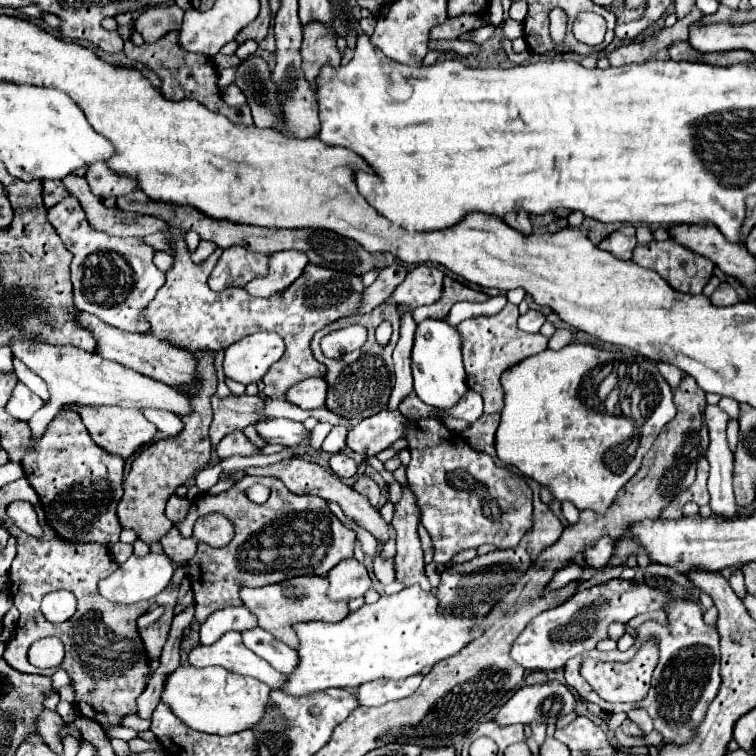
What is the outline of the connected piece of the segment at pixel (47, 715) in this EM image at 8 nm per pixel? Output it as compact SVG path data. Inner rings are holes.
M43 709L41 715L37 717L37 729L39 729L39 735L43 737L43 741L57 753L57 755L63 755L63 743L61 743L61 737L59 737L59 731L65 727L63 719L59 713L55 711L47 711Z

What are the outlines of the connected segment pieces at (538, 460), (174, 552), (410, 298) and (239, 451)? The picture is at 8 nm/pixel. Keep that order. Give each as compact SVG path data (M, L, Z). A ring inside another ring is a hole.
M571 343L561 351L545 349L535 357L523 359L521 365L505 369L501 381L505 407L495 433L497 457L505 465L511 465L525 477L537 481L541 487L547 487L561 503L571 501L579 511L591 509L595 513L607 513L619 489L639 471L645 453L651 449L663 425L675 417L673 391L661 379L653 361L631 363L627 371L621 365L621 359L599 363L595 347ZM609 373L617 373L615 387L619 391L619 399L613 409L607 409L609 405L599 399L599 383L603 383Z
M171 527L171 531L161 539L163 551L179 565L185 567L187 561L191 557L195 557L195 549L197 549L197 539L183 539L179 529Z
M417 265L405 277L405 281L393 291L391 299L397 305L421 307L439 299L443 287L443 273L433 265Z
M235 431L235 433L229 433L227 437L223 437L223 439L219 441L219 445L215 447L215 451L217 451L217 455L219 455L221 459L225 459L225 457L229 457L229 455L257 455L257 453L261 453L261 449L255 447L255 445L243 435L243 431Z

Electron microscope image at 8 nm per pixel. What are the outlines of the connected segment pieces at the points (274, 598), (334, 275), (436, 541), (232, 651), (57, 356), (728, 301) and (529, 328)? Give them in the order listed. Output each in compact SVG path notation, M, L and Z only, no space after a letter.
M303 575L303 577L293 577L281 583L271 583L267 587L247 587L241 585L241 601L243 605L257 617L257 623L261 629L273 633L279 641L287 643L289 647L297 649L299 641L295 631L291 629L293 623L299 621L341 621L347 617L349 609L345 601L333 603L327 599L327 579L317 577L317 575Z
M173 231L163 233L171 239L173 267L165 273L165 285L157 291L155 299L145 309L145 315L151 321L151 331L157 339L169 341L175 347L189 351L221 351L227 349L233 341L239 341L255 331L273 331L283 337L287 349L283 357L273 365L273 369L269 369L263 377L263 393L269 393L269 397L285 399L285 393L291 389L291 385L307 377L325 377L327 367L313 357L309 343L319 329L339 317L351 315L351 309L359 305L365 291L361 277L307 263L307 269L299 279L271 297L251 297L245 289L223 289L215 293L209 289L207 280L221 257L221 248L217 247L205 261L193 263L185 235Z
M381 409L375 417L367 417L359 421L347 435L347 447L351 447L353 451L361 455L367 453L367 455L375 456L391 447L398 439L407 439L409 443L407 449L411 453L411 461L407 465L407 481L409 481L411 491L417 497L417 505L421 509L421 523L429 531L433 547L435 547L435 557L425 567L426 575L433 588L440 583L440 573L437 572L439 563L449 563L451 557L455 557L457 553L465 549L477 549L483 543L491 543L497 549L511 549L519 545L523 535L533 525L531 489L521 475L515 475L503 467L497 467L487 453L471 449L459 433L449 431L437 417L409 420L393 409Z
M231 631L225 633L215 645L197 645L189 653L189 663L195 667L209 667L209 665L221 665L227 671L255 677L263 683L267 683L271 689L279 689L285 681L283 673L275 671L267 661L257 657L251 649L247 649L241 641L241 633Z
M15 337L9 343L13 355L21 359L35 375L39 375L51 393L51 399L29 419L29 427L35 437L41 437L49 421L61 411L65 403L79 403L79 405L119 405L119 407L161 407L175 415L187 415L191 413L189 401L179 391L171 389L169 385L163 385L151 377L143 377L141 373L135 373L133 369L127 369L115 361L107 361L99 357L97 353L73 347L73 345L47 345L45 341L35 339L23 339Z
M721 283L717 287L717 291L709 299L715 305L737 305L739 303L739 295L737 295L737 291L729 283Z
M529 309L525 315L519 317L519 329L527 331L527 333L537 333L543 323L545 323L545 315L535 309Z

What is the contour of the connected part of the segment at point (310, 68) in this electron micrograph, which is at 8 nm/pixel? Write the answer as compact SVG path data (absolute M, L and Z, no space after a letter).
M311 21L303 27L303 45L301 45L301 57L303 57L303 71L307 81L315 87L315 77L321 69L321 65L341 63L341 53L337 49L337 35L335 31L327 29L319 21Z

